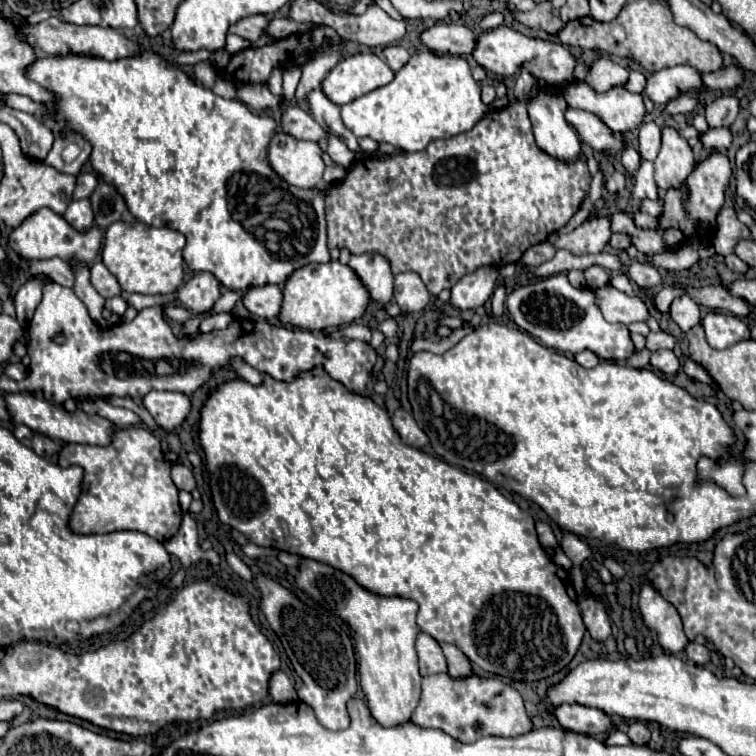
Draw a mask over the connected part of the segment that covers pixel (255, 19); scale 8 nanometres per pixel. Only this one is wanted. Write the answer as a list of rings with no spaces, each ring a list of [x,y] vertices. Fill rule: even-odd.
[[[254,14],[254,16],[244,16],[240,18],[238,22],[234,22],[228,32],[232,34],[238,34],[238,36],[244,36],[248,40],[258,40],[262,36],[262,30],[268,22],[268,16],[262,16],[262,14]]]

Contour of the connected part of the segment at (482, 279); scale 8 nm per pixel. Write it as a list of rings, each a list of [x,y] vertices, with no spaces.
[[[482,266],[456,282],[456,286],[452,288],[450,302],[460,310],[478,308],[492,296],[496,280],[498,280],[498,268]]]

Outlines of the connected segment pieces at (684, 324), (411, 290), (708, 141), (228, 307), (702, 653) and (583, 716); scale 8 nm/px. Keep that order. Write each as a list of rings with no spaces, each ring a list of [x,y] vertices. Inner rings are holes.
[[[680,296],[672,302],[670,318],[678,324],[682,332],[688,332],[692,326],[700,324],[700,306],[690,296]]]
[[[400,272],[394,280],[394,300],[402,312],[420,312],[430,302],[430,292],[416,272]]]
[[[710,128],[702,136],[702,144],[706,150],[724,150],[732,142],[732,132],[730,128]]]
[[[225,291],[222,293],[216,304],[212,307],[210,315],[215,315],[219,313],[229,313],[234,308],[235,304],[241,300],[243,294],[235,291]]]
[[[688,642],[688,646],[686,646],[684,652],[686,652],[686,656],[688,656],[694,664],[706,664],[706,662],[710,660],[708,648],[702,646],[702,644],[696,644],[696,642]]]
[[[562,704],[554,708],[554,716],[562,724],[562,728],[572,730],[572,732],[582,732],[582,734],[606,734],[612,728],[612,720],[606,712],[598,708],[588,708],[580,704]]]

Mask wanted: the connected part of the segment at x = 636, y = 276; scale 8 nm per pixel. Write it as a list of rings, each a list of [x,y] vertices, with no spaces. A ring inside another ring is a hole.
[[[634,260],[628,266],[628,276],[630,276],[630,280],[634,280],[644,290],[648,290],[648,288],[660,288],[660,284],[662,284],[660,272],[654,266],[650,266],[646,262],[638,262],[638,260]]]

